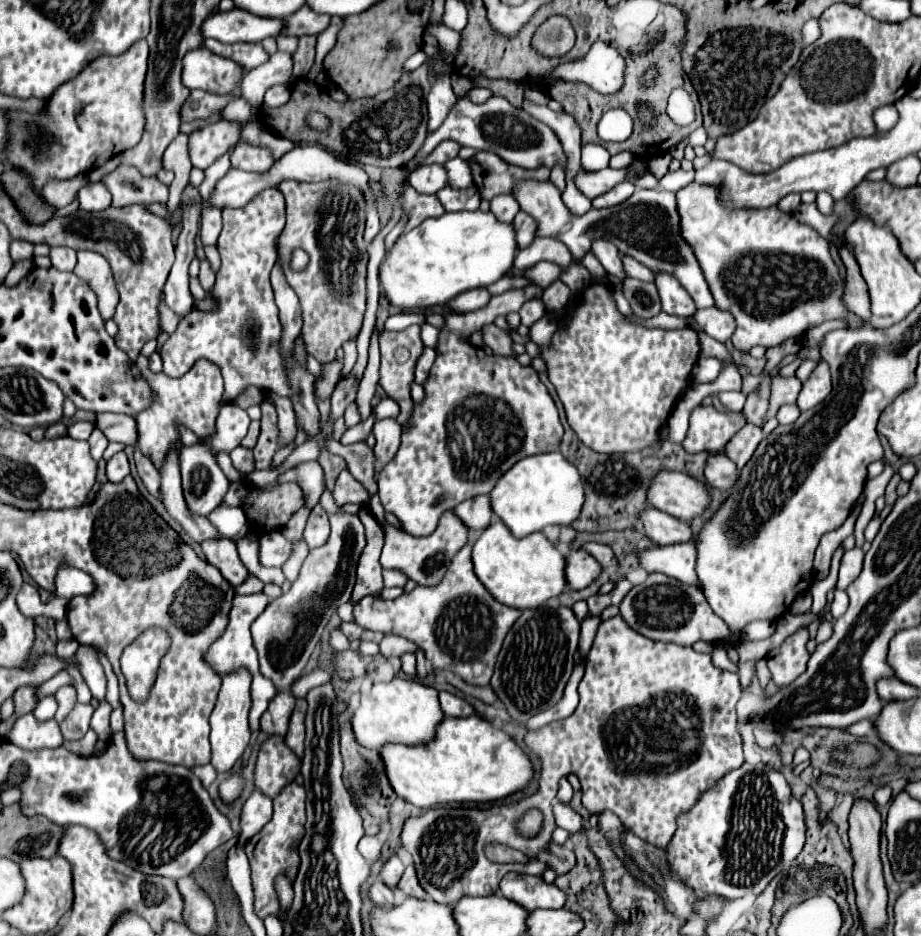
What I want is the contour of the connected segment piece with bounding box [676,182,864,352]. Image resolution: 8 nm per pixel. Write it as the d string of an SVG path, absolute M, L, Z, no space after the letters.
M690 182L676 192L678 208L682 214L682 236L692 244L694 254L702 266L702 272L708 280L716 306L730 310L736 318L736 332L732 344L748 352L752 346L772 348L788 338L804 336L810 328L826 320L842 320L846 328L860 328L864 320L850 312L842 302L846 292L846 278L840 272L840 266L832 260L828 240L822 238L814 228L802 224L790 212L782 212L778 206L764 210L756 208L726 208L722 202L722 192L710 184Z

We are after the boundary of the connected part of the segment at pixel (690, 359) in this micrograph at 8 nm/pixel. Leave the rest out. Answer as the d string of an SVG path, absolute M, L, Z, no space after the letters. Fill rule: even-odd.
M590 284L592 286L582 294L580 304L564 320L564 326L556 328L550 344L540 346L540 358L546 362L548 378L564 404L570 428L588 448L606 454L640 452L660 440L660 432L668 426L676 400L690 384L690 374L700 352L698 332L692 328L664 330L632 324L618 312L608 284Z

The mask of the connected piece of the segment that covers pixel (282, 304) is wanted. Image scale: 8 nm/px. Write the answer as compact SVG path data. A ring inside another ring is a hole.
M276 262L274 270L272 270L272 288L274 288L274 296L276 296L276 306L280 310L280 320L284 326L282 348L284 348L284 352L290 352L292 342L300 334L300 328L302 328L302 306L298 300L298 294L286 282L284 268L280 262Z

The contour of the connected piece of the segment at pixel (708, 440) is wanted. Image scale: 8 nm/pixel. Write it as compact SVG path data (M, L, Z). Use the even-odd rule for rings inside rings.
M696 406L696 416L690 416L690 430L682 446L690 454L720 452L734 432L744 426L742 414L720 414L714 406Z

